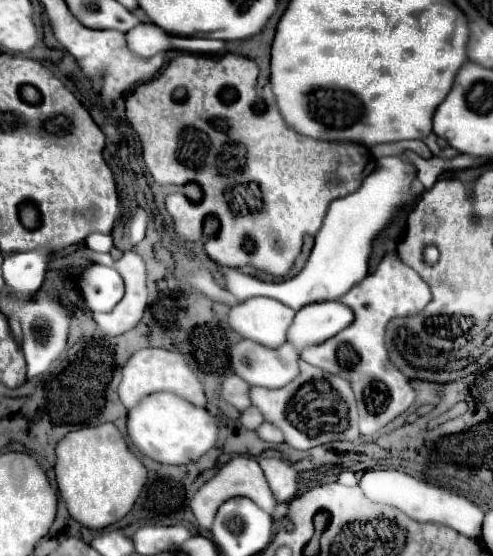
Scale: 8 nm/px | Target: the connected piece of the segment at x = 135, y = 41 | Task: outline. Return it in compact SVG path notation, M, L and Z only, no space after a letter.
M141 23L135 29L131 29L127 35L127 47L129 51L133 51L135 55L139 55L141 59L149 59L153 55L157 55L159 51L167 51L171 49L171 43L167 41L167 33L153 25L153 23Z

